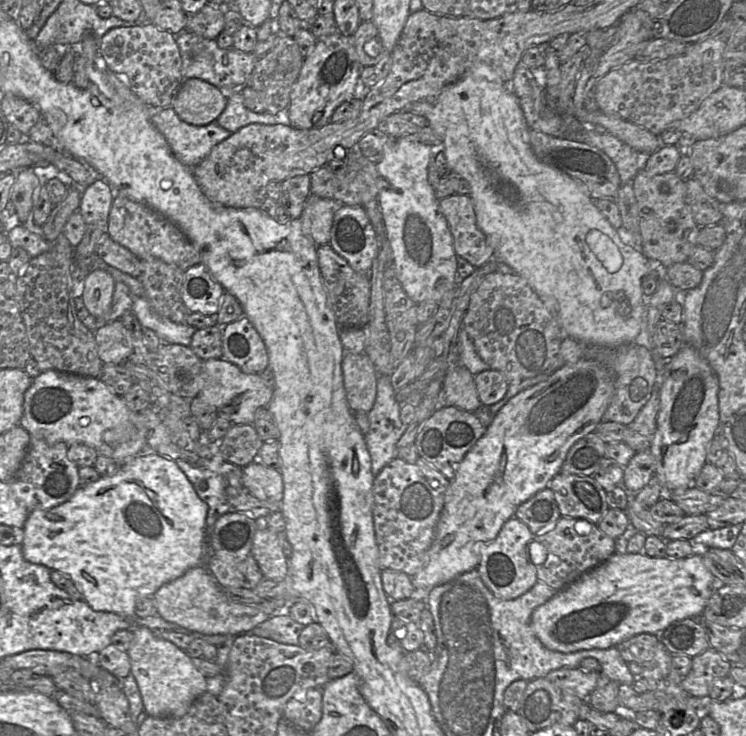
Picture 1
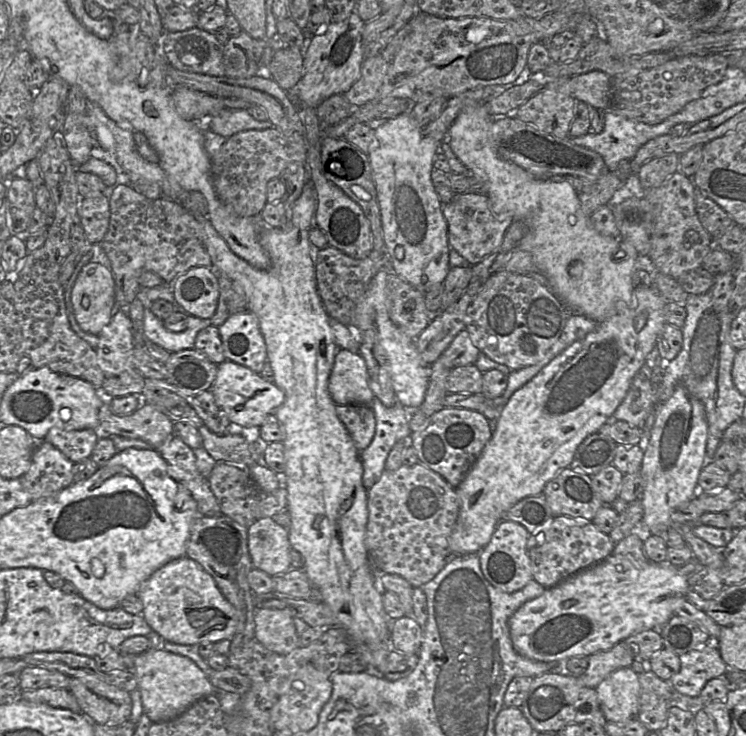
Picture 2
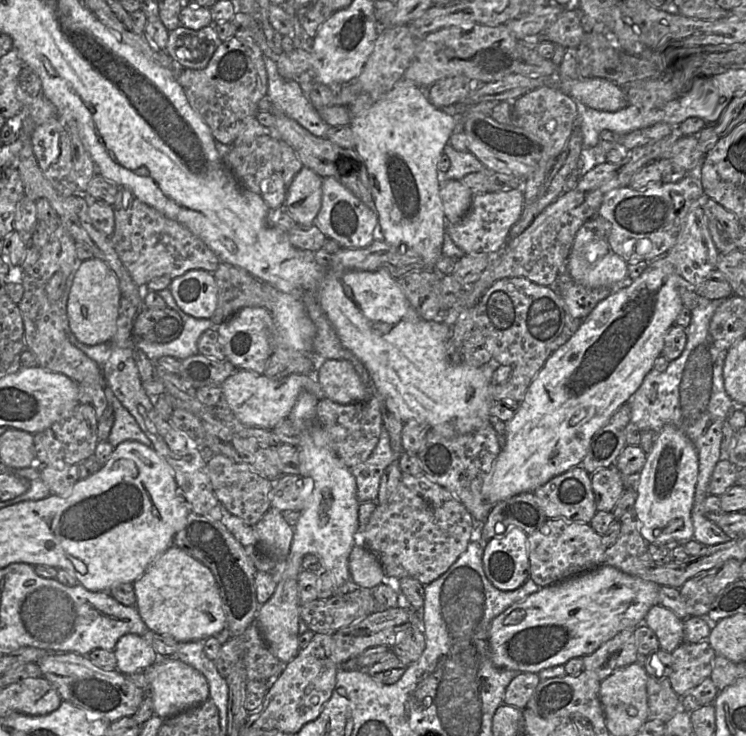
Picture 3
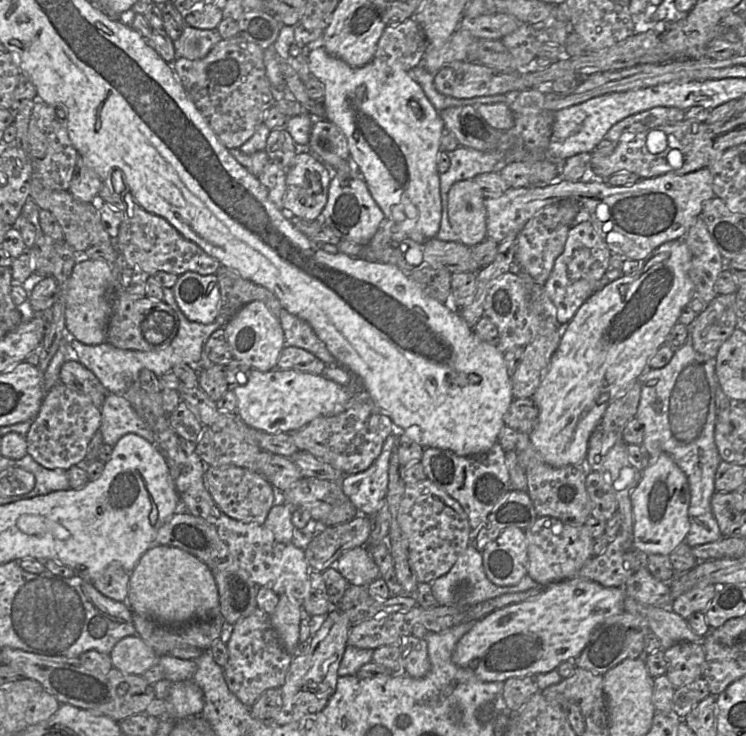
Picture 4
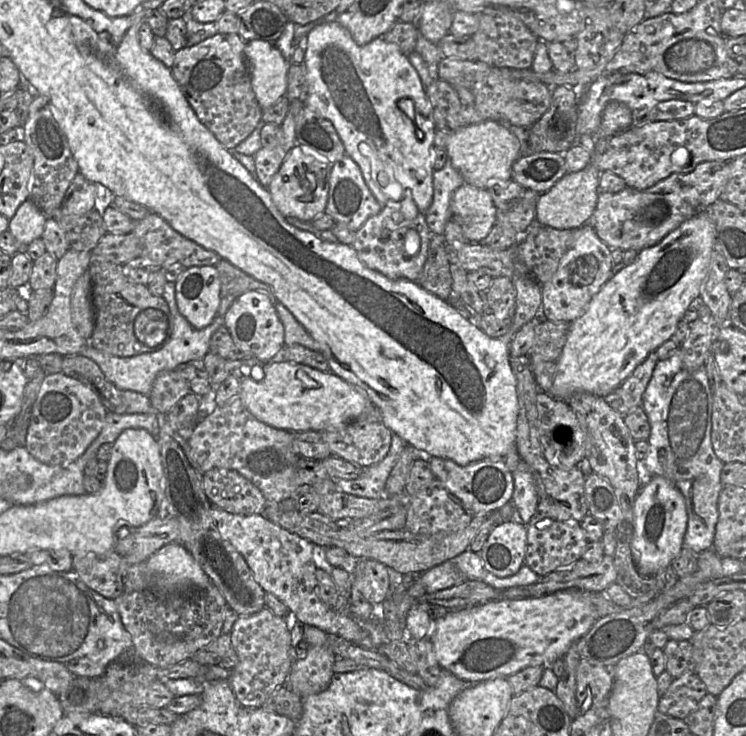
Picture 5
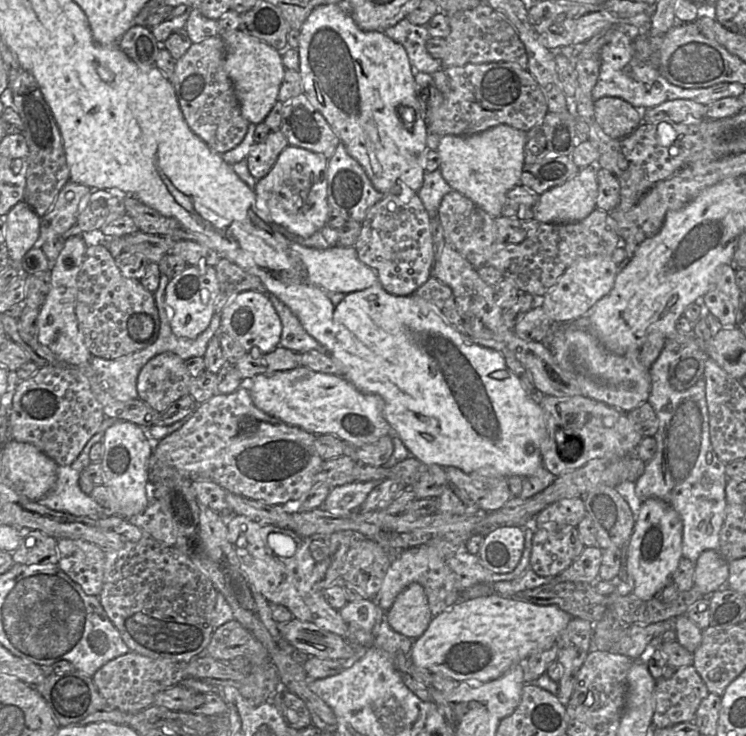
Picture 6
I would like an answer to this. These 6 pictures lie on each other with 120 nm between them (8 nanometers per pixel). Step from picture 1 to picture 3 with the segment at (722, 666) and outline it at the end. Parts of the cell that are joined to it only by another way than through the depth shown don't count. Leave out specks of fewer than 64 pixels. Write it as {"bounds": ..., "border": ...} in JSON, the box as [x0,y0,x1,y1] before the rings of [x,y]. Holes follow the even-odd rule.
{"bounds":[669,640,717,696],"border":[[[706,640],[698,643],[684,641],[671,654],[673,664],[669,680],[679,696],[710,677],[717,656]]]}

